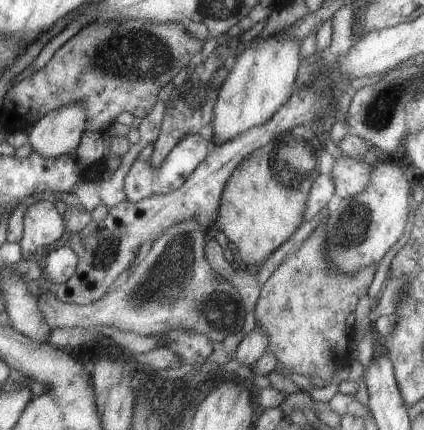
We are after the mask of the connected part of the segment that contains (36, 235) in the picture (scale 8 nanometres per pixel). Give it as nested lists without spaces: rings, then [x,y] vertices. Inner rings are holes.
[[[39,200],[27,207],[23,214],[22,237],[19,248],[23,260],[37,260],[34,254],[42,248],[50,248],[63,234],[62,215],[55,205],[47,200]]]

